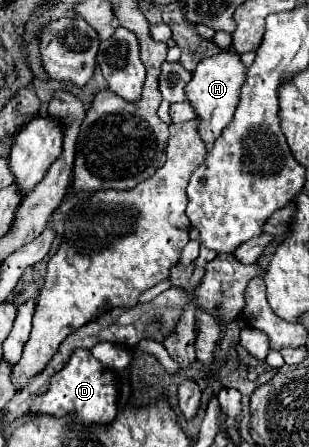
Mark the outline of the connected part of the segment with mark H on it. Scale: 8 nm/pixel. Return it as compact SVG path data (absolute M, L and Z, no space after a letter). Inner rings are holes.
M223 51L219 55L207 57L193 71L193 79L185 87L185 95L191 103L191 107L195 109L195 115L199 121L197 131L199 131L205 147L213 147L213 143L221 135L223 127L231 121L231 115L235 111L235 103L239 101L239 91L241 91L245 75L247 75L247 69L239 61L239 55L235 55L233 51Z

